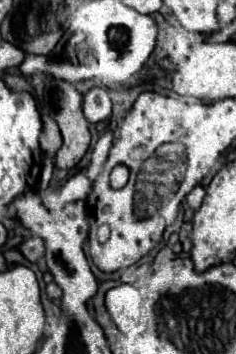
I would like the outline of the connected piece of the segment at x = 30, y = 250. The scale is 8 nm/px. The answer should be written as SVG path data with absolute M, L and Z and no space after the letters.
M30 237L28 241L24 241L24 243L20 245L20 251L24 253L24 257L26 257L28 261L38 261L40 257L44 257L44 251L46 251L44 239L40 239L40 237Z

